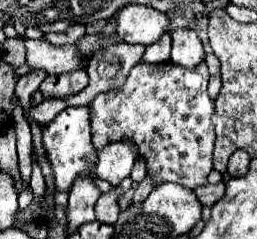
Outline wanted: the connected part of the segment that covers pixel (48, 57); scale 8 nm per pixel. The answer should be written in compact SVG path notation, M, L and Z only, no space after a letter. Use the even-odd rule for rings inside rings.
M25 39L25 51L27 51L27 63L33 69L43 69L47 75L73 71L79 67L85 67L85 61L77 57L77 45L51 45L45 39L33 41Z

